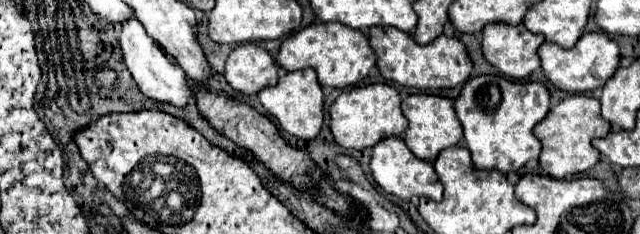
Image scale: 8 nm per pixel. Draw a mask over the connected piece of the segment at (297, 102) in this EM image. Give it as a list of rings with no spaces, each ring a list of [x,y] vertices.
[[[313,69],[285,73],[275,87],[265,87],[263,91],[259,91],[259,101],[289,135],[309,141],[315,139],[323,127],[323,91]]]

